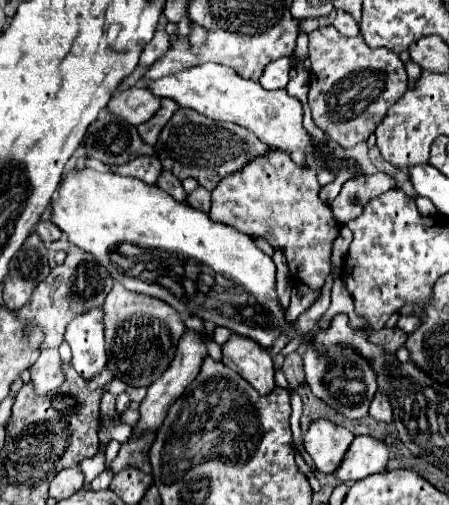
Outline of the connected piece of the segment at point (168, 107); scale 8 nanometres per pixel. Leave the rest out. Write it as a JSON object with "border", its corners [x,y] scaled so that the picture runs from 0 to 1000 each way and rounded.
{"border":[[[365,194],[356,218],[330,242],[321,242],[321,246],[307,250],[307,265],[316,269],[316,277],[325,285],[339,285],[343,289],[356,257],[365,253],[365,246],[383,234],[383,222],[392,222],[392,218],[396,218],[396,206],[388,198],[379,198],[379,194]]]}

